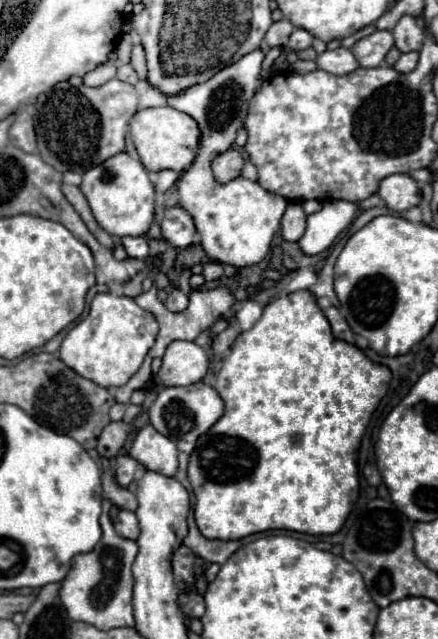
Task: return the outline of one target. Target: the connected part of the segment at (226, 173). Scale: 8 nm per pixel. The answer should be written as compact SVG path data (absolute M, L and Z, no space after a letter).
M229 149L213 159L213 173L219 183L227 183L229 179L235 179L241 175L241 169L245 165L245 157L237 149Z

